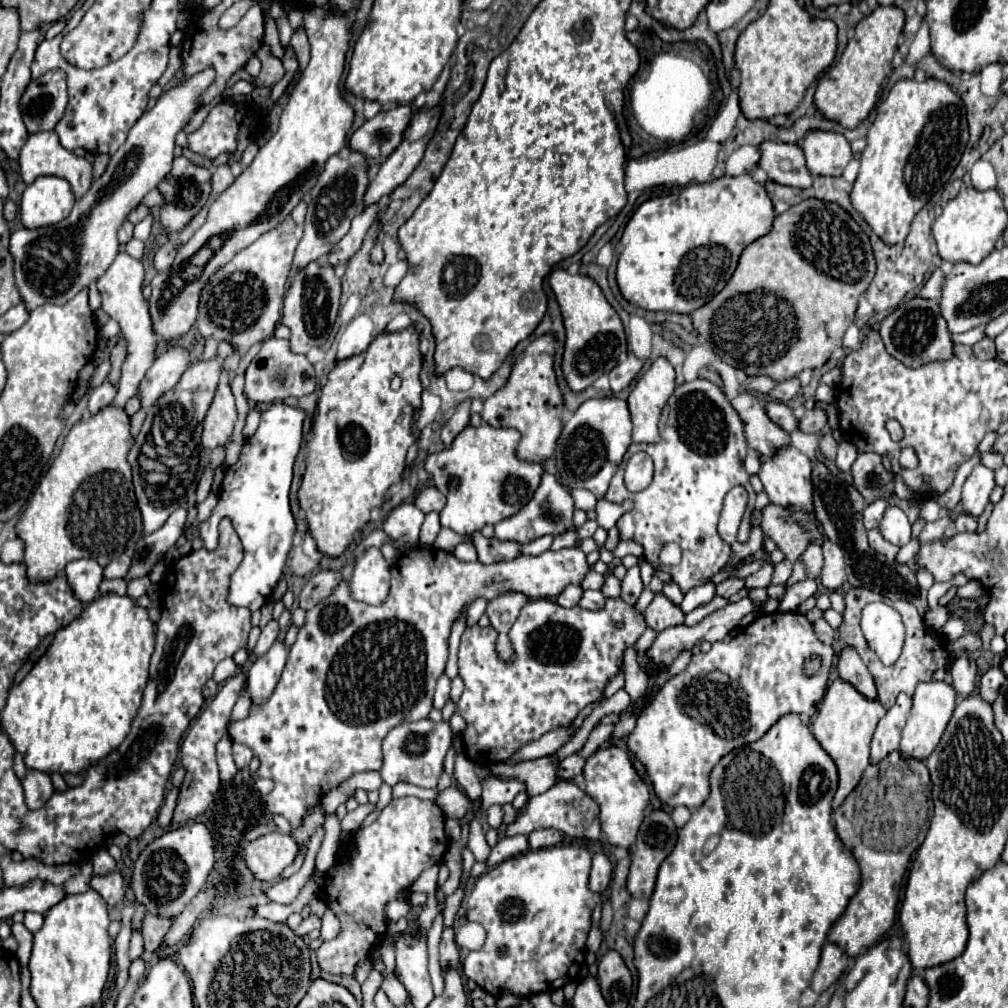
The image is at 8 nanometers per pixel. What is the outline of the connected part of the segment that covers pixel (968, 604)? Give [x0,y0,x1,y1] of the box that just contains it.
[948,597,984,635]

